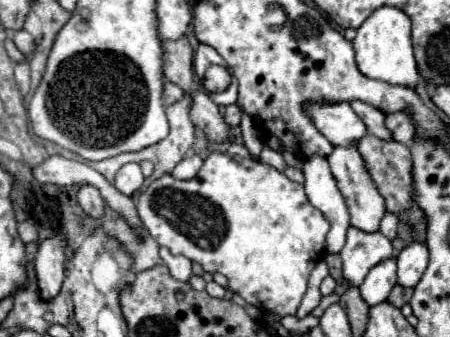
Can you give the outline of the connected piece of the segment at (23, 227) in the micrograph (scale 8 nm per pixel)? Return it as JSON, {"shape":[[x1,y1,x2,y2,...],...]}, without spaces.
{"shape":[[20,222,18,224,18,232,20,232,20,238,28,244,28,242,36,242,38,240,38,234,36,234,36,226,32,222]]}

